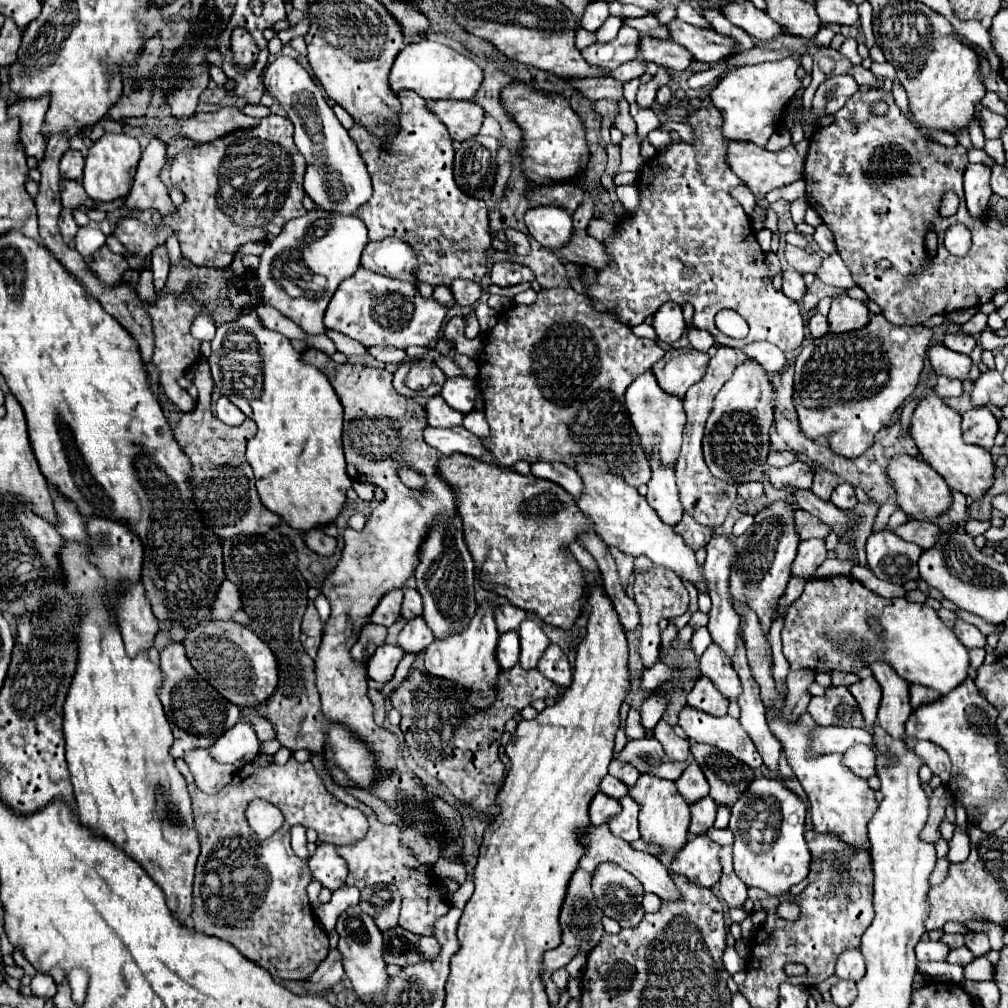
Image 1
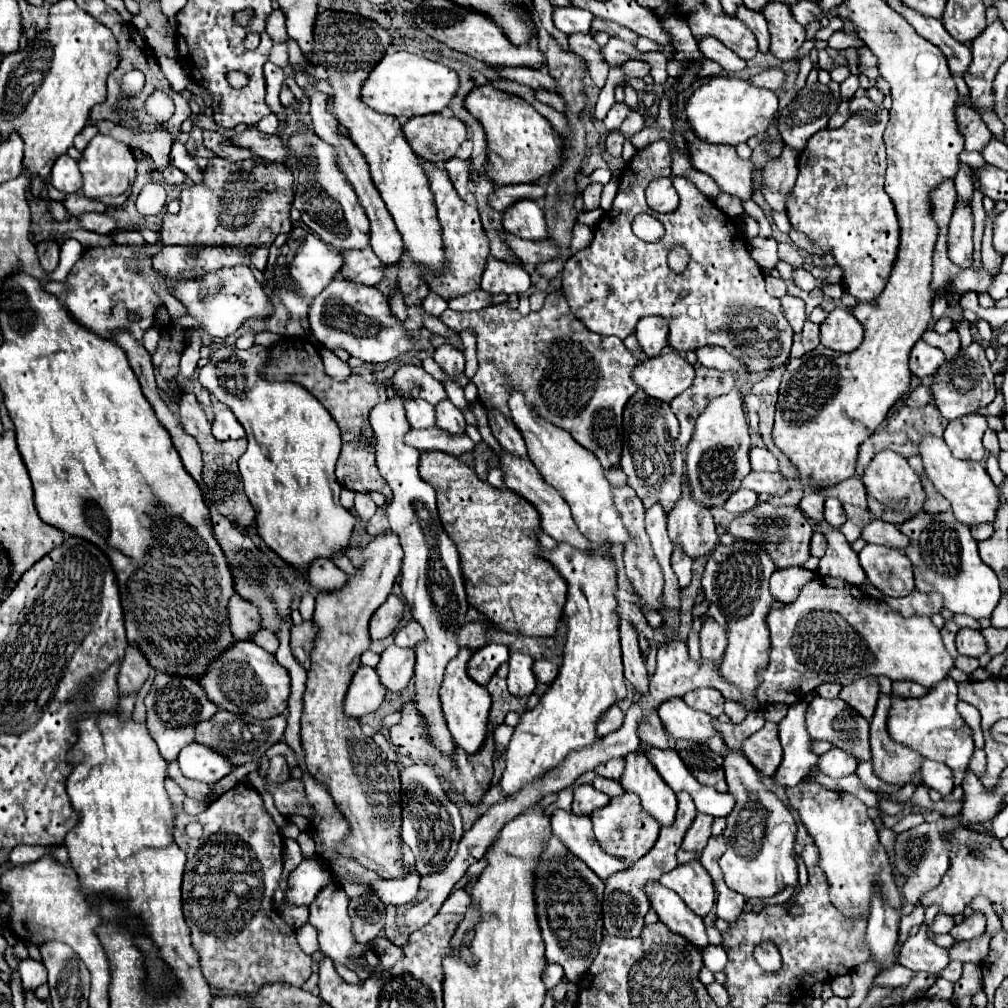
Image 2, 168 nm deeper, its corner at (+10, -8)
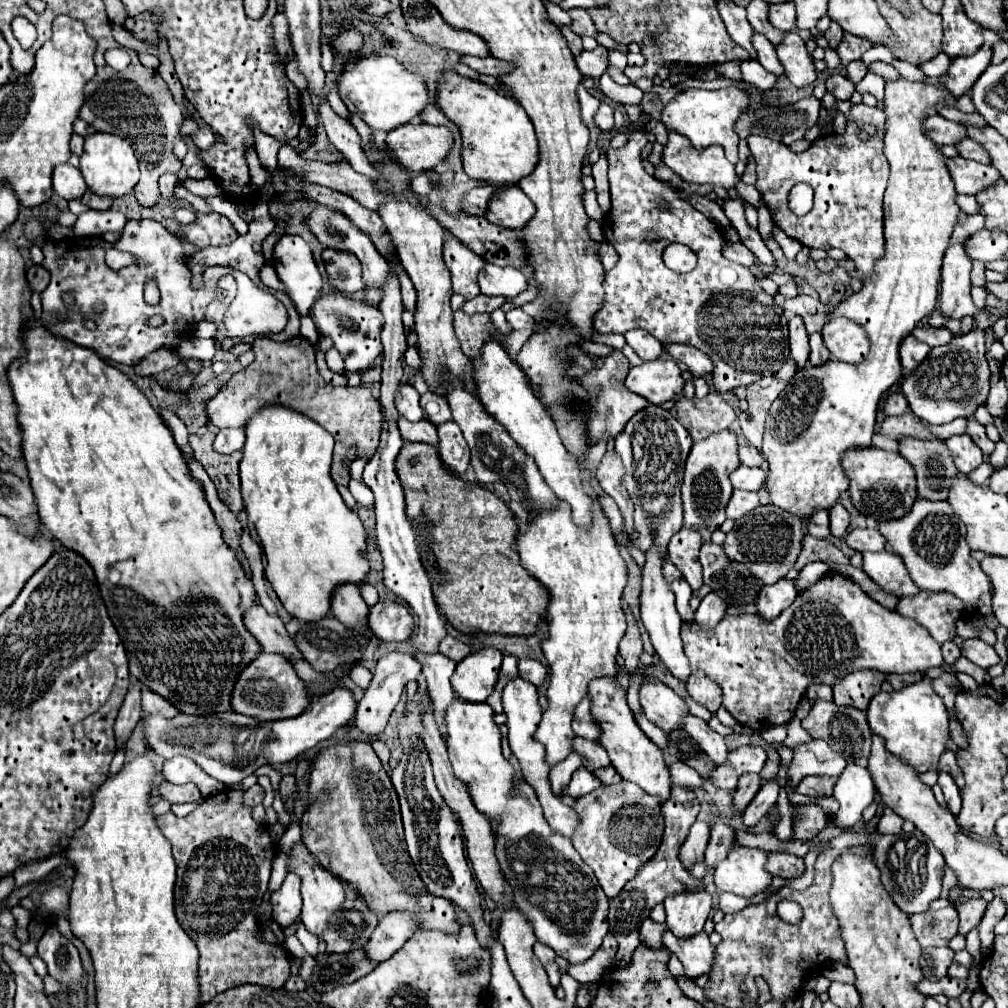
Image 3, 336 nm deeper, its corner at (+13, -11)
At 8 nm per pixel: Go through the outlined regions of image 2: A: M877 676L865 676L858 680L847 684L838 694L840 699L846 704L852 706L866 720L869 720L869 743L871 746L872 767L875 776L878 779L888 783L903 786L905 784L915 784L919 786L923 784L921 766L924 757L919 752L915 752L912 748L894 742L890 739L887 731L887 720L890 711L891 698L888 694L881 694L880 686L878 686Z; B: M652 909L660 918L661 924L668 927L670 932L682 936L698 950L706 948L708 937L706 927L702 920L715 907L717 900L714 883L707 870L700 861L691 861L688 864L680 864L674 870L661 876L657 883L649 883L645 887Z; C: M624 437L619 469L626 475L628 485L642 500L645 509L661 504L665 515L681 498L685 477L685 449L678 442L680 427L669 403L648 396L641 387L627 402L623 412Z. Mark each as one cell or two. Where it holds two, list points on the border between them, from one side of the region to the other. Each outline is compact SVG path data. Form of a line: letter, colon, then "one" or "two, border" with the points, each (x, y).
A: two, border (881, 694), (878, 697), (870, 721)
B: two, border (657, 882), (671, 889), (687, 907), (701, 918)
C: one

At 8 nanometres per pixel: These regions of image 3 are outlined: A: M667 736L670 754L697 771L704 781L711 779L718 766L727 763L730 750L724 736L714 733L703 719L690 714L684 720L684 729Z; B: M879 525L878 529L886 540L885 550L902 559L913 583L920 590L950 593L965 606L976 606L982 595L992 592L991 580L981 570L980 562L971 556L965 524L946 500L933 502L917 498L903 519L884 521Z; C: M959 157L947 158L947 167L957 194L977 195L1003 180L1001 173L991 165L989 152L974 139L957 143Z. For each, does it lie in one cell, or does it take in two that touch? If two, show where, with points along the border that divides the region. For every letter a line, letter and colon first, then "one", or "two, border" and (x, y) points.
A: two, border (683, 730), (700, 748), (717, 766)
B: one
C: two, border (959, 156), (975, 160), (990, 164)

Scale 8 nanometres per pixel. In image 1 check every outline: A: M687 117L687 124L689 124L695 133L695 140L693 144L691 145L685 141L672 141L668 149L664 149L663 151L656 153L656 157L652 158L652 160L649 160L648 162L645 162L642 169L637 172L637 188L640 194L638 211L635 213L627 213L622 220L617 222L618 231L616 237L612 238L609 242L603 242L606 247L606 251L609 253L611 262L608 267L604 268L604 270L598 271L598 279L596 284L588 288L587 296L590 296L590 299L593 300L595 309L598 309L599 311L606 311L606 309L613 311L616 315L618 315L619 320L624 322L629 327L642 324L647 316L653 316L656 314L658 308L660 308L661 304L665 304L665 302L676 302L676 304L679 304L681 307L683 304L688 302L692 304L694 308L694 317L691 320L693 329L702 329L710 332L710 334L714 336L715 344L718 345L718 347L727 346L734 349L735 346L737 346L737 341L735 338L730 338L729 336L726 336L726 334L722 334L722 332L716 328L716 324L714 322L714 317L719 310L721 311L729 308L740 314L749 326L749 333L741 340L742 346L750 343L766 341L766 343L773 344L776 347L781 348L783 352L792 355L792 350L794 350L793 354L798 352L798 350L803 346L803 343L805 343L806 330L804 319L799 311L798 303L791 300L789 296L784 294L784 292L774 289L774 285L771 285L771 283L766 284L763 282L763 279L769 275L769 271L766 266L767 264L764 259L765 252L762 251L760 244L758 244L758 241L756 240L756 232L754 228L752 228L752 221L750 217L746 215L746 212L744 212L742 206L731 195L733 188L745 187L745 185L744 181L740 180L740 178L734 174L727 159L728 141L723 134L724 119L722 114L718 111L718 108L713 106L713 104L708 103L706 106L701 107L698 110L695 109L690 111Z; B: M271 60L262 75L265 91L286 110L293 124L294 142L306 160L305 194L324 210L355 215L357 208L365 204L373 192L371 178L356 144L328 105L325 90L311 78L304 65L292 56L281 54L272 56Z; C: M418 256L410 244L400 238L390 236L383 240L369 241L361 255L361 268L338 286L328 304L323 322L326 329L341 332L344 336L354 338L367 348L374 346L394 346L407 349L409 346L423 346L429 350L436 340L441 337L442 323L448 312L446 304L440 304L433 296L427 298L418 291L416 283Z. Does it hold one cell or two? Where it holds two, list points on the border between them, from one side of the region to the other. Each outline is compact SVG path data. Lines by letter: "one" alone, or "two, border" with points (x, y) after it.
A: one
B: one
C: two, border (361, 267), (363, 266), (376, 273), (414, 284)

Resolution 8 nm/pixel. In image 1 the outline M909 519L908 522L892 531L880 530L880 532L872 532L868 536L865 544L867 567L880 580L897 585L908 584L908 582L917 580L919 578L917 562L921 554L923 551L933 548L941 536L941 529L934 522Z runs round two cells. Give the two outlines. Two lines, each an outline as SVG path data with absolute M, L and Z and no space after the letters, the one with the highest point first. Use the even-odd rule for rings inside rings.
M909 519L905 524L892 530L894 534L903 538L906 542L920 546L923 551L933 548L941 536L941 529L931 521Z
M891 530L872 532L865 544L867 567L880 580L897 585L919 578L920 546L906 542Z

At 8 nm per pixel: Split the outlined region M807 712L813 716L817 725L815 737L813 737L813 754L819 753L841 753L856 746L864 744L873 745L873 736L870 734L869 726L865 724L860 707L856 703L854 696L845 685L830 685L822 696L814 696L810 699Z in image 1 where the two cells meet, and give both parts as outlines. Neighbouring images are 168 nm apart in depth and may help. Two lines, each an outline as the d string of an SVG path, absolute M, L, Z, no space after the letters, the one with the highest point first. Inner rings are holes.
M830 685L824 695L811 698L807 712L813 716L817 726L869 728L849 687L845 685Z
M817 726L813 737L813 754L841 753L856 746L864 744L873 745L873 736L869 728L856 728L853 726Z

